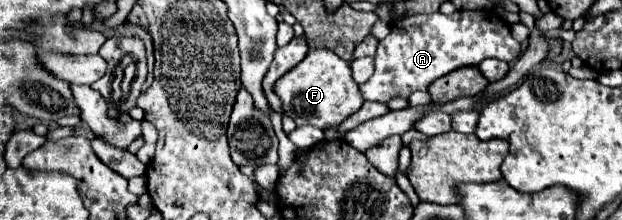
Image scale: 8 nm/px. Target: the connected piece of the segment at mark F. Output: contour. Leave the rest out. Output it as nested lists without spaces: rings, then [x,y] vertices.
[[[310,49],[308,55],[290,69],[274,85],[274,93],[280,97],[284,113],[296,121],[296,125],[314,125],[320,129],[336,127],[350,115],[354,115],[364,99],[358,85],[352,79],[350,63],[336,57],[328,49]]]

